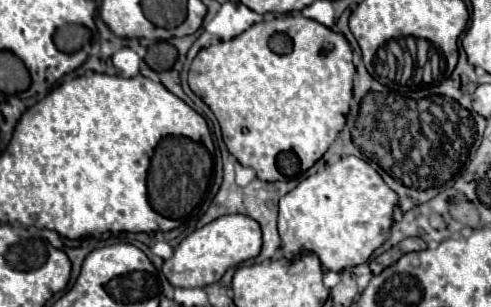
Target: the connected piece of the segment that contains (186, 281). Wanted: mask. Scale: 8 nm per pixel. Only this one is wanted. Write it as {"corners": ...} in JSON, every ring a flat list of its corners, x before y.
{"corners":[[242,214,220,216,220,218,212,220,210,224,188,234,180,242,180,246,174,250,172,258,168,258,164,262,162,272,172,286,204,288,208,284,218,282,228,268,256,258,260,254,260,250,262,250,262,230,254,218,242,216]]}

